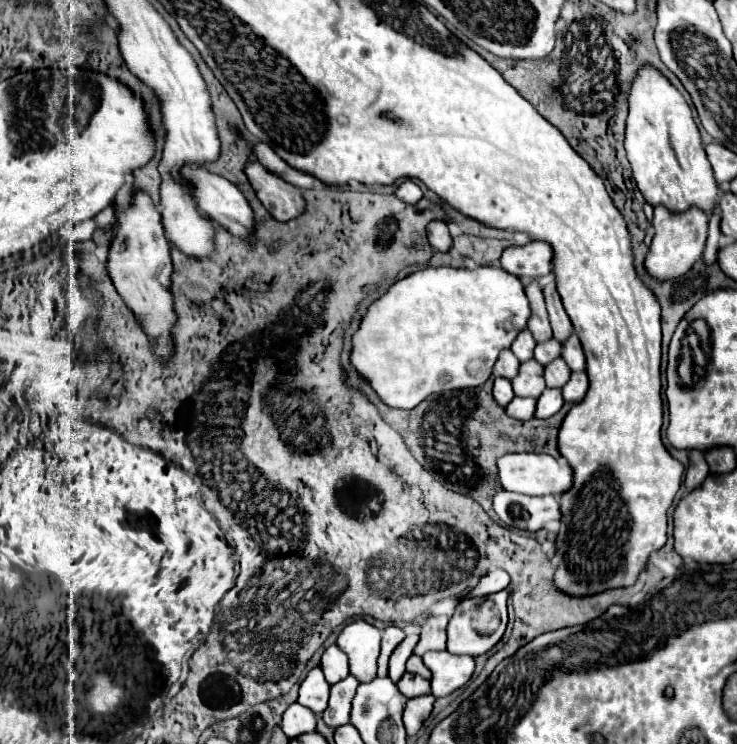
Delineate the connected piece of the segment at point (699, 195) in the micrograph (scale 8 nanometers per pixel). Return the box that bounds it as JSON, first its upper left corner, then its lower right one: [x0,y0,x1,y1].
[625,64,717,212]

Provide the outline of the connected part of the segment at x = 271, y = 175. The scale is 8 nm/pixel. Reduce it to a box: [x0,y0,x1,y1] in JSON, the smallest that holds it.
[245,160,305,222]

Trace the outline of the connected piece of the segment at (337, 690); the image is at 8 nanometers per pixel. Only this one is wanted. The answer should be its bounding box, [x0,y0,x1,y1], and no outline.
[323,676,359,728]

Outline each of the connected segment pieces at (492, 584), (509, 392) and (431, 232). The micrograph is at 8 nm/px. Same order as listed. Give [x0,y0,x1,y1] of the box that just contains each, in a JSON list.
[[469,570,509,596],[493,378,513,406],[427,220,451,252]]

